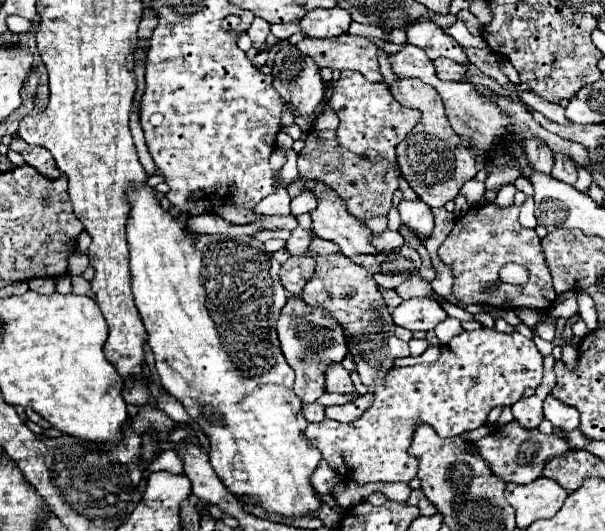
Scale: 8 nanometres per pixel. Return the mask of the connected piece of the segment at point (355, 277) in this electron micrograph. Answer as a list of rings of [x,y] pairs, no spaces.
[[[310,253],[310,257],[316,259],[316,271],[312,279],[304,285],[300,297],[306,301],[306,305],[324,305],[324,311],[334,317],[334,321],[340,321],[340,327],[348,337],[348,351],[356,361],[362,383],[366,387],[376,387],[384,383],[384,377],[394,367],[394,359],[408,357],[410,349],[408,343],[400,341],[394,335],[396,325],[392,321],[388,305],[384,303],[378,283],[374,281],[374,273],[358,263],[352,263],[352,259],[344,257],[342,253]]]

